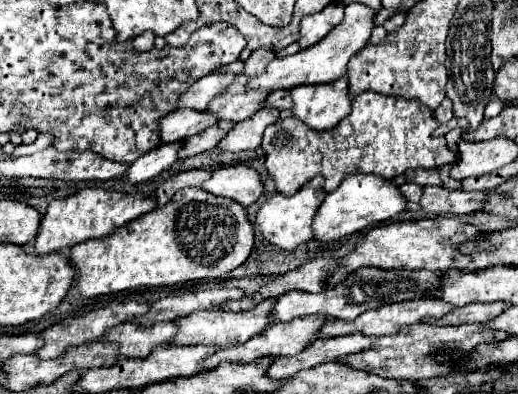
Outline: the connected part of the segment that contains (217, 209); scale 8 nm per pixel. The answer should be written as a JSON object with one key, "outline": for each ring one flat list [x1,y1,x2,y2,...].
{"outline":[[198,187,178,191,164,207,154,209,130,223,122,229,116,229,106,239,80,243,70,249,70,261,78,271,78,291,82,297,96,297,118,293,124,289,136,287,170,287,186,281,198,279,220,279,226,277,232,269,240,267,254,247,254,229,246,217,246,209,238,203,210,195]]}

